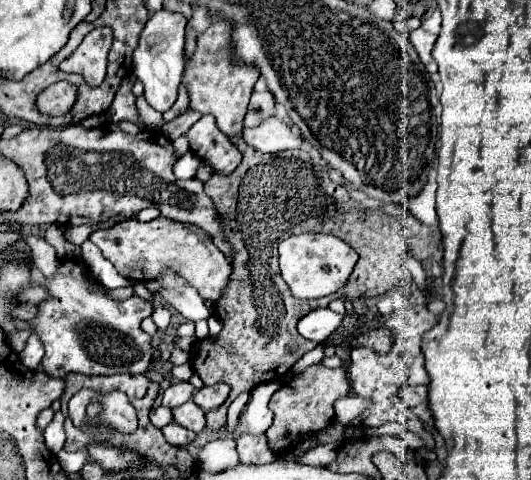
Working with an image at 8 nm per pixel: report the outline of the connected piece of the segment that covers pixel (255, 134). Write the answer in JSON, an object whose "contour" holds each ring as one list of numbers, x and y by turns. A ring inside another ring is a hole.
{"contour":[[268,118,268,122,262,122,256,128,246,128,244,138,248,146,262,148,262,152,282,152,290,148,300,148,302,138,294,136,292,130,278,118]]}

